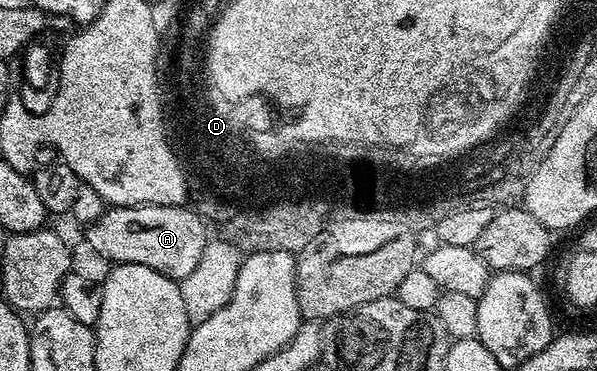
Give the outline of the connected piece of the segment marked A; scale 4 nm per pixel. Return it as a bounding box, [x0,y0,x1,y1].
[84,205,207,283]

